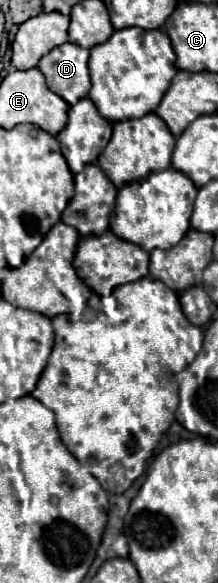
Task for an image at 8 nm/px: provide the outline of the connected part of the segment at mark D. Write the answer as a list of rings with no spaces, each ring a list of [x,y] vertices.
[[[66,42],[56,46],[46,56],[42,56],[38,68],[46,76],[46,84],[54,94],[64,98],[68,104],[78,102],[88,96],[90,76],[88,76],[88,50]]]

